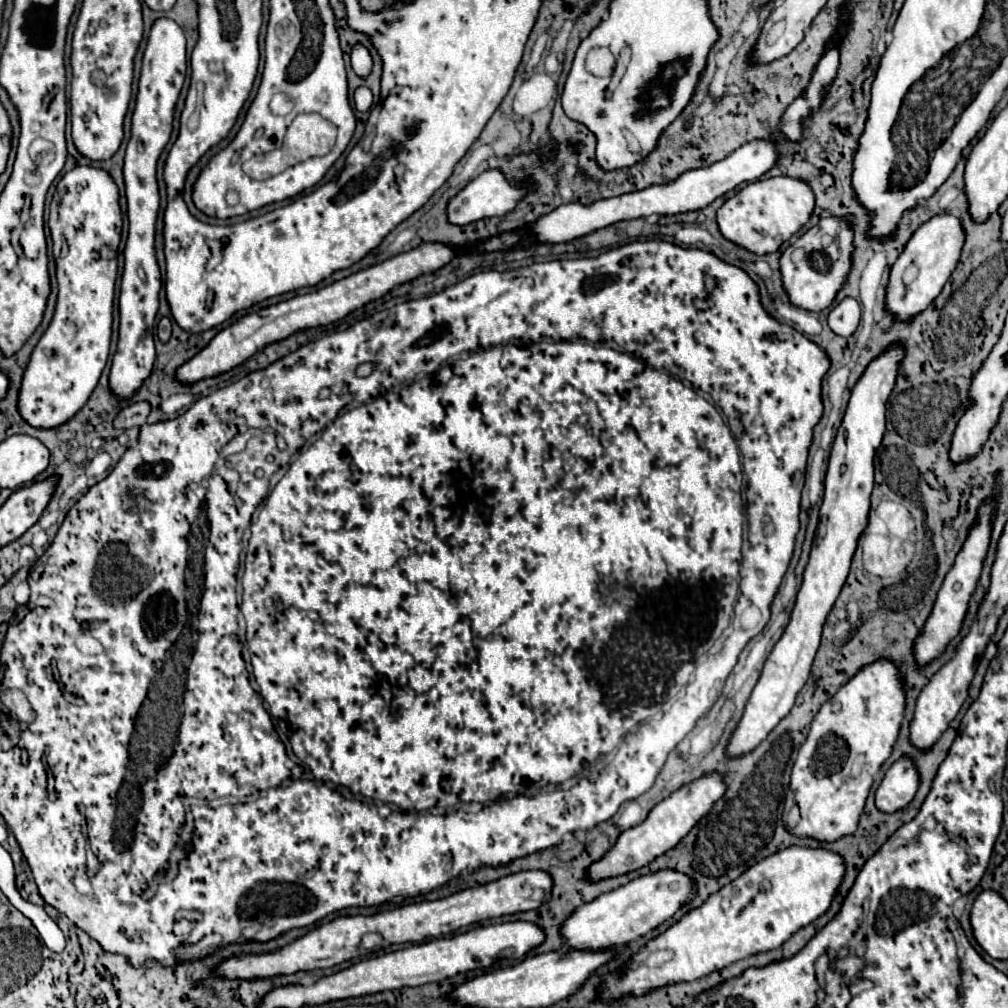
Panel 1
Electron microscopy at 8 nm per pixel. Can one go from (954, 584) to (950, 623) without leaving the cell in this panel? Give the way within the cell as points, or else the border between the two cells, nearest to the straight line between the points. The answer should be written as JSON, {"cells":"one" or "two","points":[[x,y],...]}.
{"cells":"one","points":[[949,601]]}

